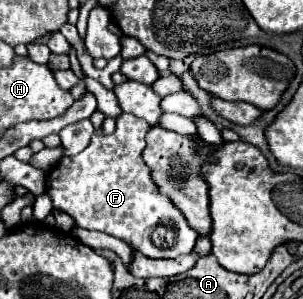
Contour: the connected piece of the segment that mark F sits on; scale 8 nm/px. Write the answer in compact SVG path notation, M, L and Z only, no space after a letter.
M122 113L112 135L94 133L90 145L72 157L62 157L46 175L46 193L56 211L68 213L78 227L104 231L126 241L132 249L154 259L174 259L194 249L198 233L188 225L172 199L160 193L152 181L140 151L146 145L150 125Z

